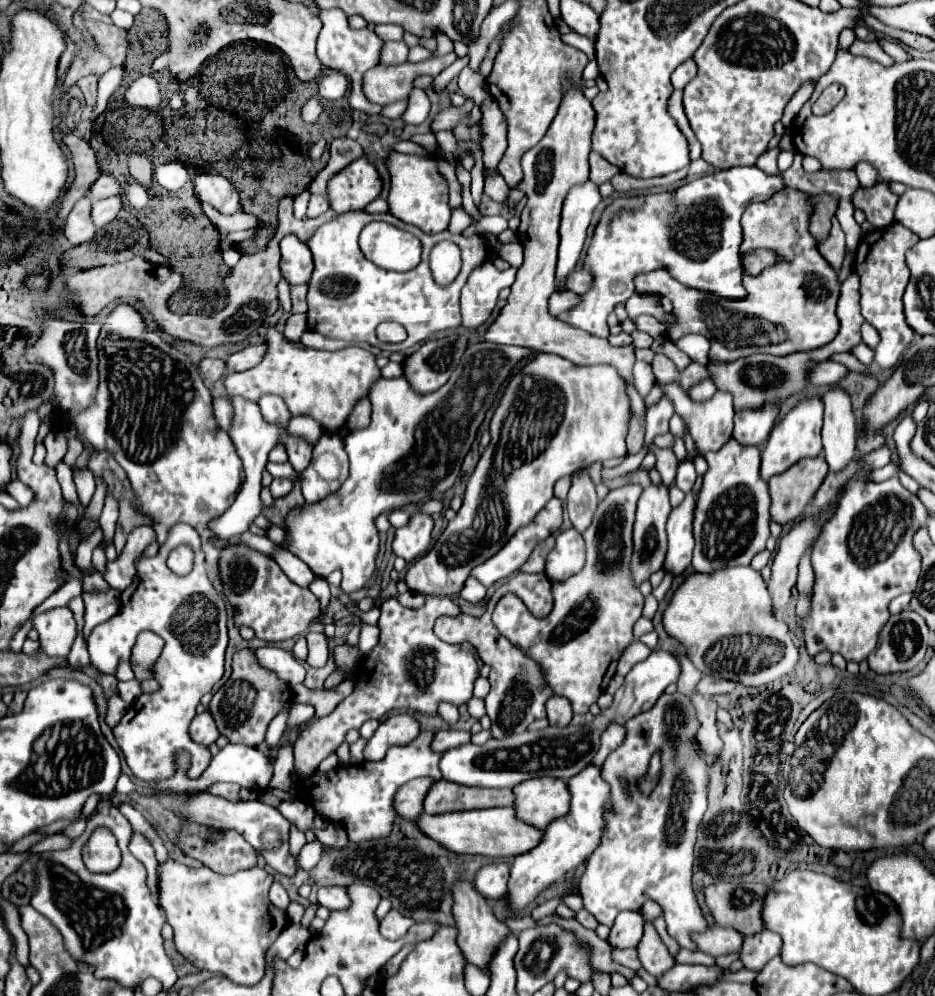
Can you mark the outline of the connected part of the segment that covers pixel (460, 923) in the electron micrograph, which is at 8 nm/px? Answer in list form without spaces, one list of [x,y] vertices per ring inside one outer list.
[[[457,881],[453,887],[453,899],[455,899],[453,917],[455,917],[457,929],[459,929],[459,941],[457,943],[459,943],[465,959],[471,965],[479,967],[485,975],[489,975],[489,963],[495,957],[497,949],[501,947],[501,941],[505,941],[507,935],[511,933],[511,929],[493,915],[491,905],[475,891],[475,887],[471,883]]]

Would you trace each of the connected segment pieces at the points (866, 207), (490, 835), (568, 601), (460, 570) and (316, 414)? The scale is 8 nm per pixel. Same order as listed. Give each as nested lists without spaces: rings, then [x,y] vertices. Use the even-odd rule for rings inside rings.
[[[883,181],[869,189],[859,189],[853,193],[853,207],[865,211],[867,221],[876,229],[882,229],[893,223],[893,209],[897,195],[893,195]]]
[[[503,807],[503,809],[483,809],[483,811],[461,811],[461,813],[439,813],[439,815],[429,815],[421,813],[415,819],[415,825],[419,831],[437,841],[441,847],[445,847],[451,853],[457,855],[485,855],[485,857],[515,857],[521,855],[537,841],[541,839],[541,831],[525,825],[523,821],[517,821],[513,807]]]
[[[625,485],[609,491],[607,497],[599,501],[597,511],[593,515],[593,523],[585,529],[585,549],[587,549],[585,565],[579,573],[575,573],[567,581],[553,583],[555,605],[545,619],[531,617],[531,613],[525,611],[523,601],[513,593],[503,595],[493,613],[495,627],[505,637],[515,641],[515,645],[523,647],[537,663],[541,663],[541,669],[547,675],[547,683],[551,685],[555,695],[567,697],[573,705],[573,713],[577,715],[585,715],[589,711],[589,705],[593,705],[599,699],[599,695],[607,689],[607,683],[611,681],[611,677],[607,677],[607,671],[617,663],[625,647],[633,643],[633,625],[643,611],[643,595],[635,587],[629,569],[633,553],[635,509],[641,491],[643,491],[641,485]]]
[[[539,353],[509,381],[501,403],[491,419],[491,443],[481,455],[473,475],[469,477],[463,507],[457,517],[449,521],[435,547],[419,557],[405,573],[405,583],[411,591],[423,595],[455,595],[463,589],[471,569],[493,557],[507,539],[547,505],[553,497],[553,485],[561,477],[573,475],[573,471],[587,469],[595,461],[611,457],[625,457],[625,435],[631,407],[625,393],[625,383],[611,365],[579,367],[559,355]]]
[[[275,327],[267,331],[265,343],[267,351],[255,367],[225,377],[228,395],[247,397],[251,401],[259,401],[259,397],[267,393],[279,395],[293,415],[313,417],[327,433],[337,433],[347,423],[355,403],[367,397],[371,385],[381,377],[375,355],[361,347],[347,347],[337,353],[317,351],[285,339]]]

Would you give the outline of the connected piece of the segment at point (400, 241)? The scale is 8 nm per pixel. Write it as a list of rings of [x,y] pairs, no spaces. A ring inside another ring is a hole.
[[[373,223],[361,231],[359,245],[363,255],[377,267],[405,272],[419,265],[421,243],[407,231],[393,225]]]

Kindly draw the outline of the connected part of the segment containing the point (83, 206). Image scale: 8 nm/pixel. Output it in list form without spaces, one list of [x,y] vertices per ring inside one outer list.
[[[85,197],[79,199],[75,203],[75,207],[71,209],[69,219],[65,219],[63,235],[67,237],[67,241],[71,245],[81,245],[81,243],[93,239],[93,235],[95,235],[95,225],[93,225],[93,221],[89,221],[89,205],[91,205],[89,199],[85,199]]]

